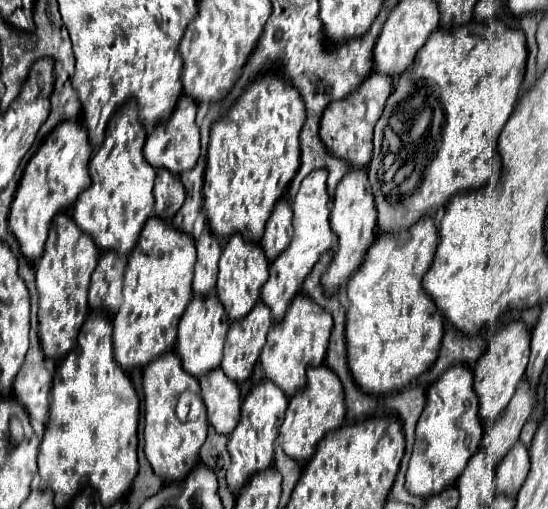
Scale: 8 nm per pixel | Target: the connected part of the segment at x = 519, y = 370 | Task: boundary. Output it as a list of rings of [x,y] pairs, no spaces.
[[[514,320],[506,324],[492,340],[484,356],[476,362],[474,366],[474,392],[480,400],[480,416],[484,420],[496,420],[502,410],[508,406],[510,398],[514,396],[516,384],[524,376],[526,364],[528,364],[528,354],[530,354],[530,332],[524,326],[524,322]]]

